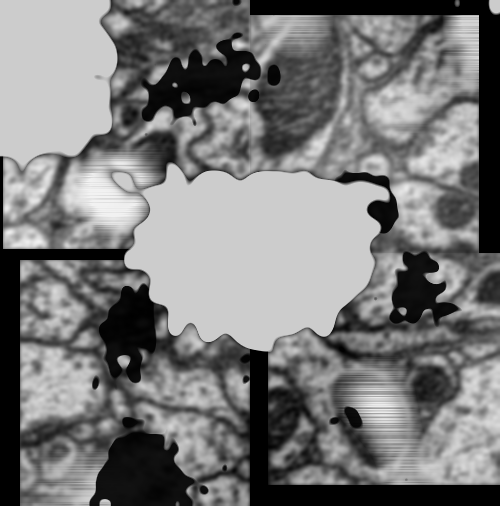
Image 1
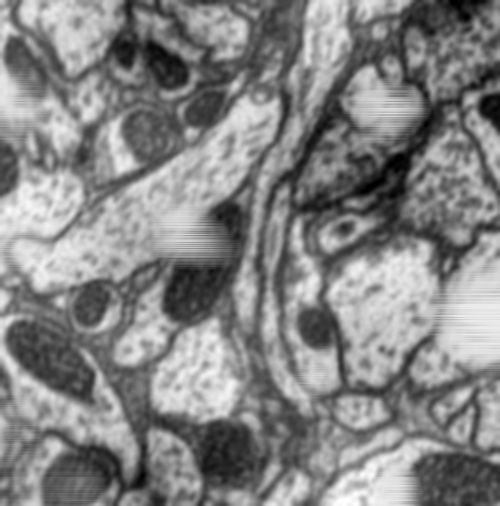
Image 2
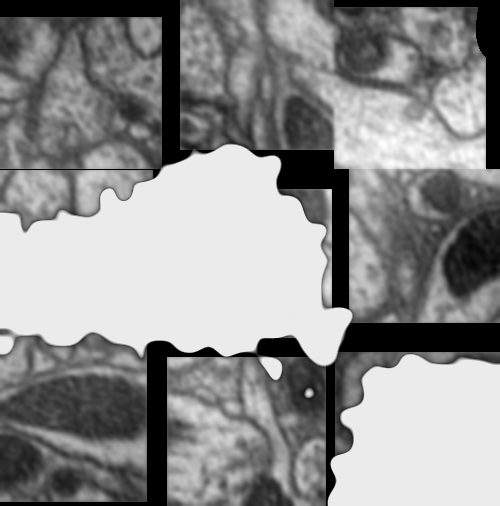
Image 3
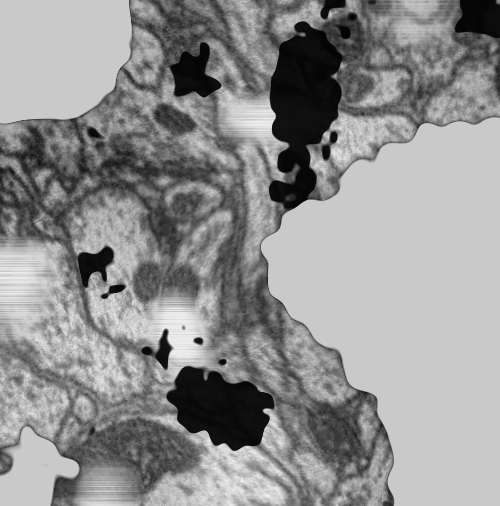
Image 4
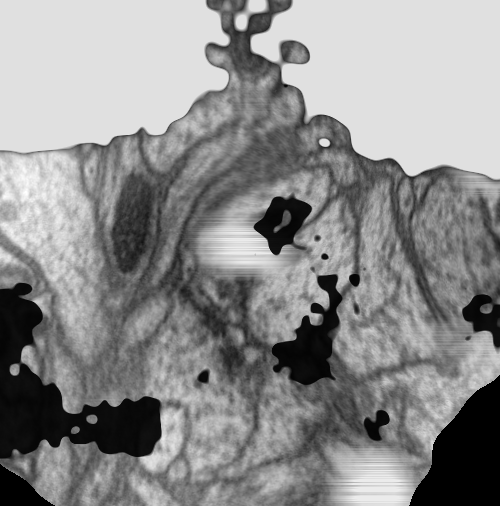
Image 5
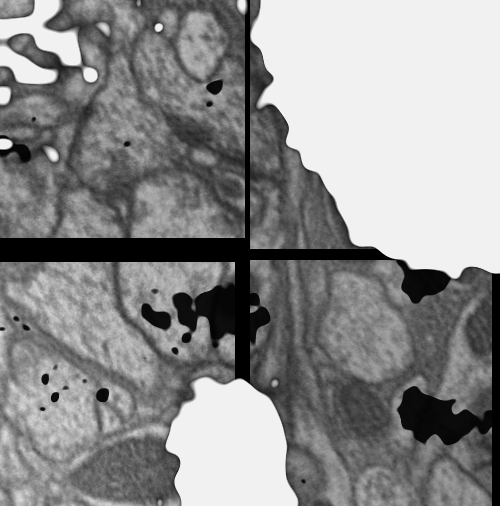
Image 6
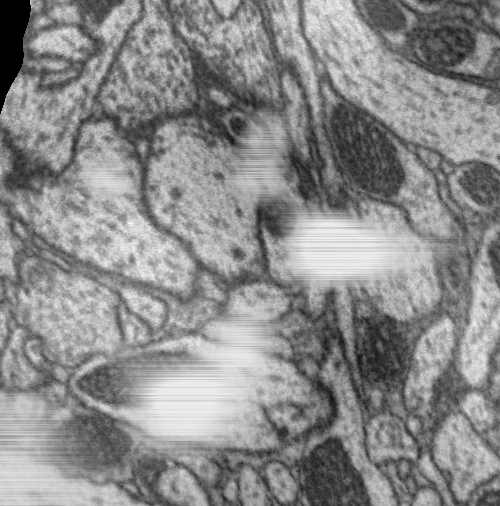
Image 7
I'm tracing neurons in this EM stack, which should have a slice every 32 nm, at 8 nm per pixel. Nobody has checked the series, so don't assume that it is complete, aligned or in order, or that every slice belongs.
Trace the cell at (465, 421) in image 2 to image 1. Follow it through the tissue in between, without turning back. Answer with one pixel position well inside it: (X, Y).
(359, 48)

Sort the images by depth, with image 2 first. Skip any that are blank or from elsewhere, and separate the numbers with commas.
2, 7, 6, 3, 5, 1, 4

